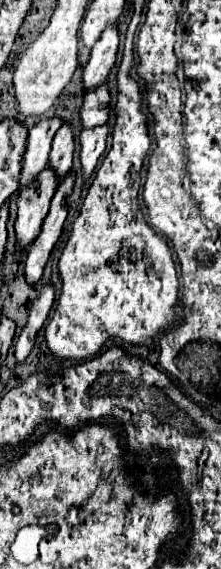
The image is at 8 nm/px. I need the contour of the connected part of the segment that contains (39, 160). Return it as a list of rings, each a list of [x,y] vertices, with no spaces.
[[[54,116],[54,118],[42,118],[34,128],[30,128],[20,188],[26,186],[30,182],[30,178],[36,178],[38,172],[42,170],[42,166],[46,166],[50,146],[52,146],[52,138],[54,138],[54,134],[60,126],[62,126],[62,120],[58,116]]]

